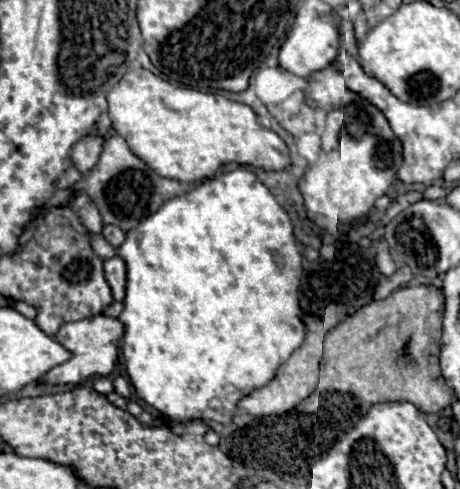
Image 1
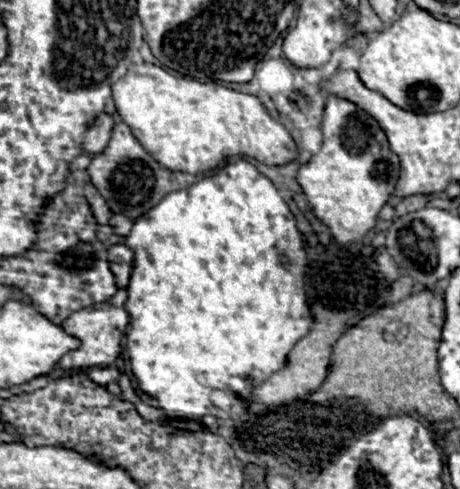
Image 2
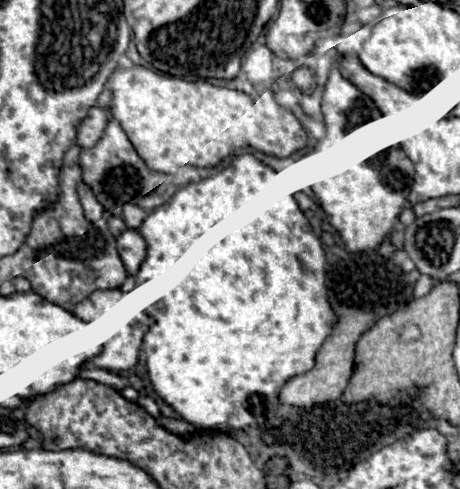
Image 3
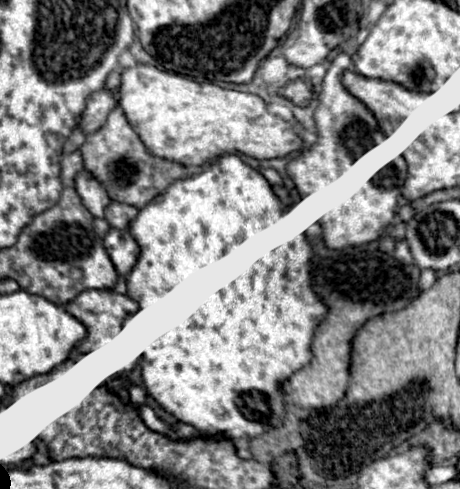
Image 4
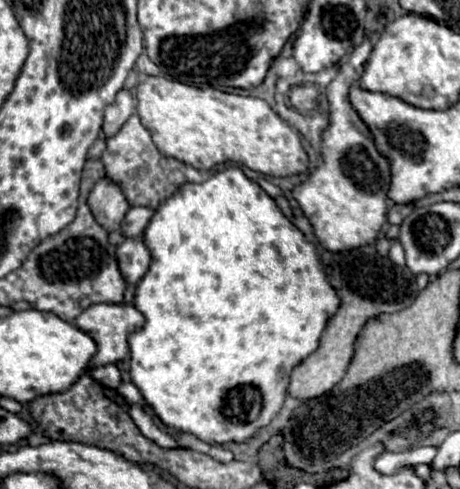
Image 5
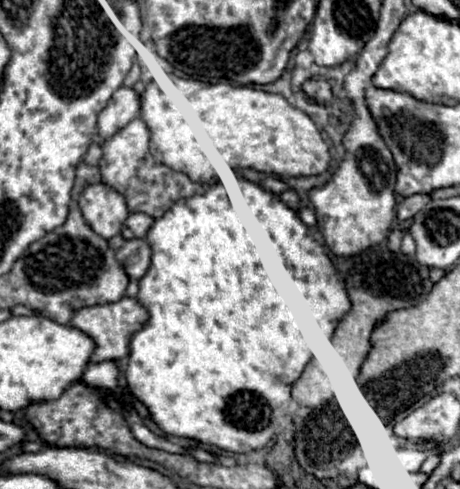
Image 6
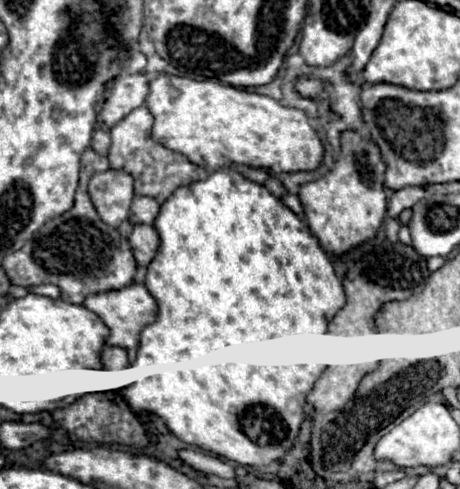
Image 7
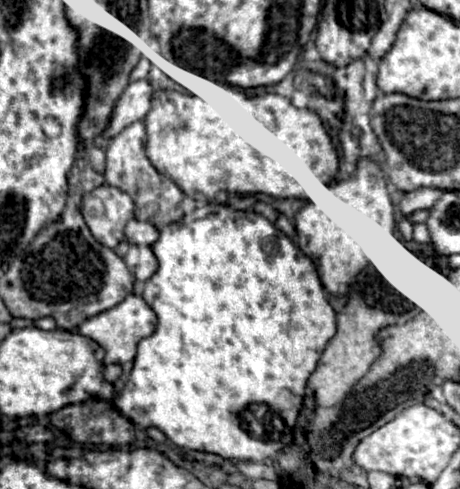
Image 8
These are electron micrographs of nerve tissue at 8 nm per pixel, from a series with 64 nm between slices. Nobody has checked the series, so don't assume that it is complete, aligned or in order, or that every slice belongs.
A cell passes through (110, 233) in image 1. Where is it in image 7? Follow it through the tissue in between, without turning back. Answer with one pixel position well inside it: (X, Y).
(144, 210)

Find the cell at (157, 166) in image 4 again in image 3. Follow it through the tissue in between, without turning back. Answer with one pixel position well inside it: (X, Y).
(127, 187)

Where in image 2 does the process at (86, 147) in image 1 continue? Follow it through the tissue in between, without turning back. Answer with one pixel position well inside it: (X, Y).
(96, 140)

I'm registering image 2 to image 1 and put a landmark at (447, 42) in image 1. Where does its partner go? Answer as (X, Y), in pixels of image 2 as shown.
(446, 52)

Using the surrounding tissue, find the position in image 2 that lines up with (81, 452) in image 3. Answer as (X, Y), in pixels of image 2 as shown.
(64, 446)

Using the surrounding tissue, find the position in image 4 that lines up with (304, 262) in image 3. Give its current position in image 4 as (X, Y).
(285, 257)

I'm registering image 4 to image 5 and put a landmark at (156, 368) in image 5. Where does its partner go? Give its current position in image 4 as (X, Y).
(170, 372)

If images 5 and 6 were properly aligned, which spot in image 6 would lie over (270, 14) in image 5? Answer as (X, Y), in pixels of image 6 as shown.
(283, 5)

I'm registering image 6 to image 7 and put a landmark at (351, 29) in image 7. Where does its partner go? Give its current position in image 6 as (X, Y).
(362, 36)

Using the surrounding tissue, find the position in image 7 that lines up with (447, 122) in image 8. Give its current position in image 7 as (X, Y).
(436, 116)

